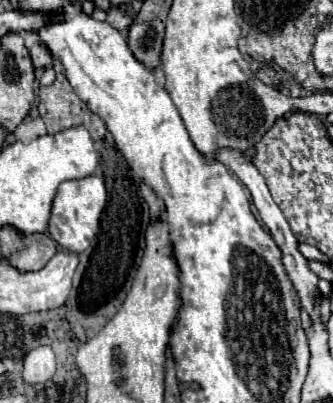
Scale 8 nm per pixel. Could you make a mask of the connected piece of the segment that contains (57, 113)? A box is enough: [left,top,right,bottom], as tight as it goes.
[38,75,106,141]

